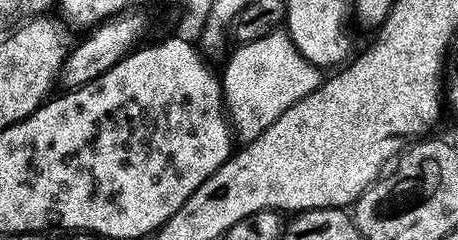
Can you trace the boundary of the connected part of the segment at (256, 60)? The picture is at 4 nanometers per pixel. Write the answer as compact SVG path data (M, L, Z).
M283 30L269 32L256 41L240 43L236 48L223 72L221 68L223 103L234 135L246 142L273 126L273 122L277 122L277 118L281 118L281 114L293 106L293 102L317 90L321 83L321 72L300 54Z

